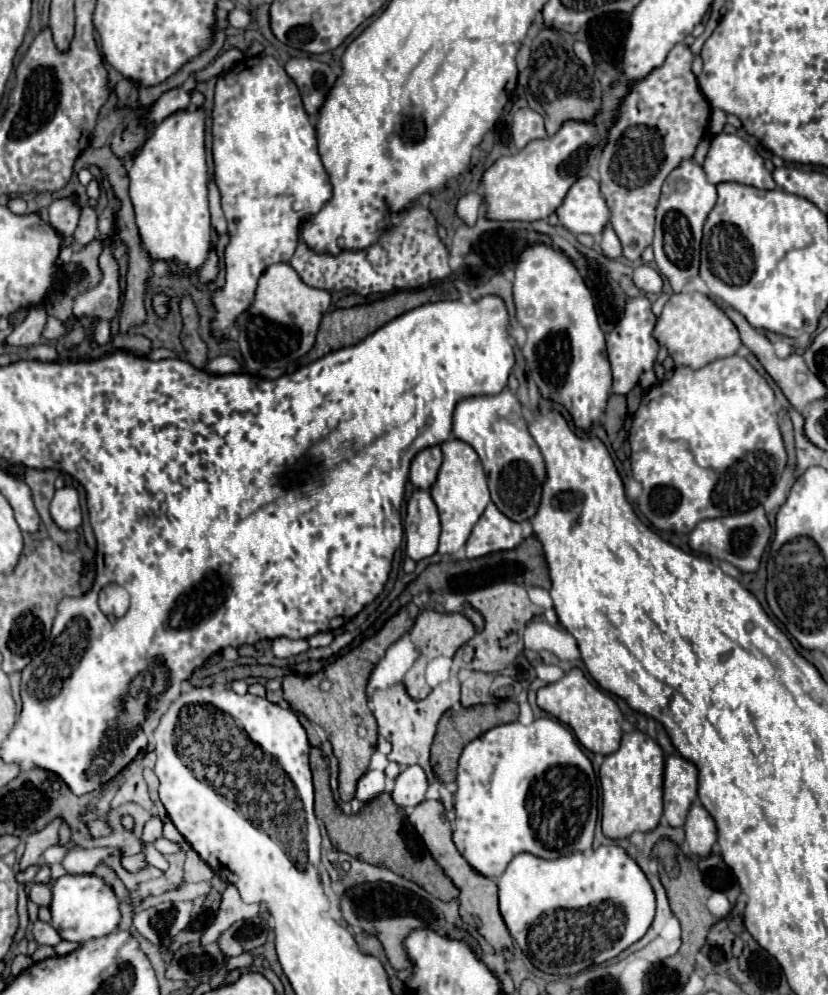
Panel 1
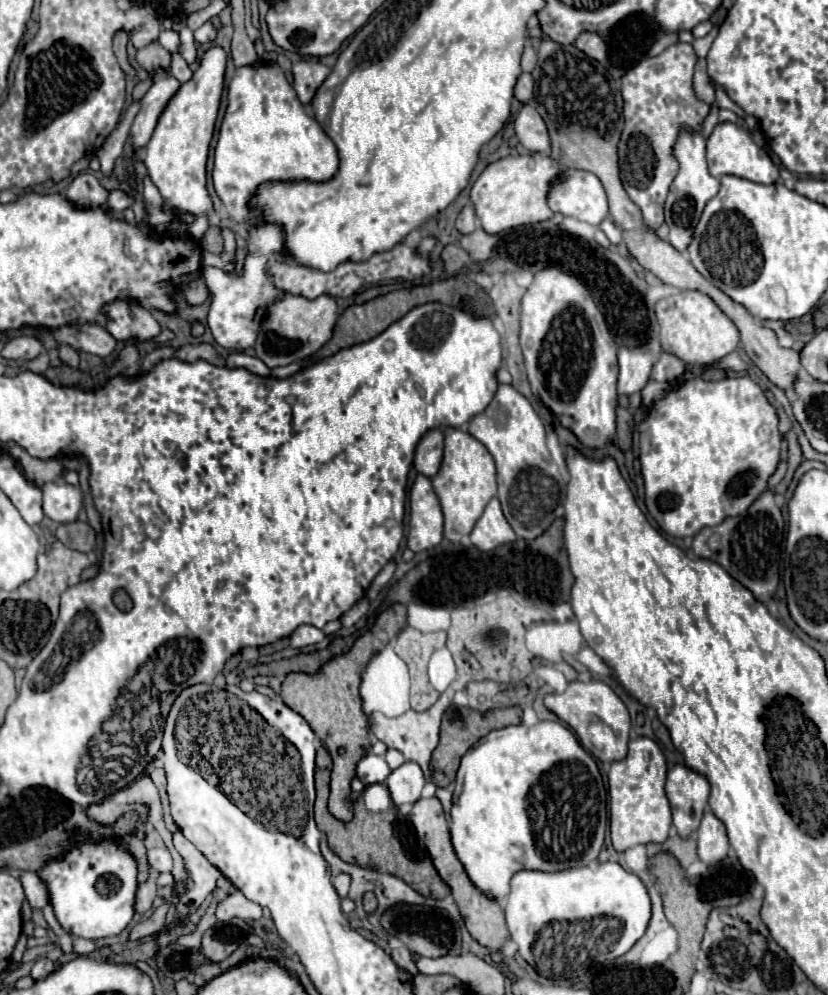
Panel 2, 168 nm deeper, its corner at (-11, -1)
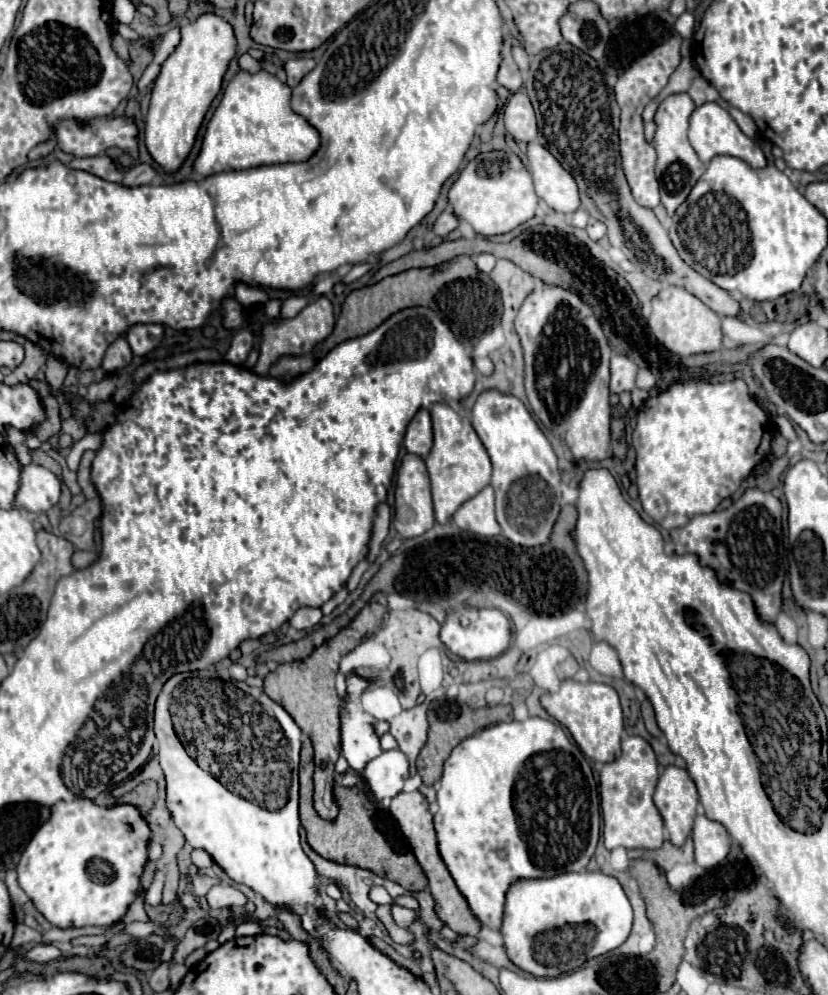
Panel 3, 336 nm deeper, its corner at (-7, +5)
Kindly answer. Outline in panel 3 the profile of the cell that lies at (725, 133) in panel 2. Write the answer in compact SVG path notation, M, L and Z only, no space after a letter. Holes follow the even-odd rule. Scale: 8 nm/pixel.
M707 102L699 108L695 108L695 112L691 114L689 120L689 142L695 148L697 156L701 162L711 162L715 156L735 156L743 162L747 162L751 168L765 168L767 166L767 158L763 154L763 150L759 148L759 144L751 138L747 138L741 128L737 126L737 122L729 116L727 110L723 110L721 106L717 106L715 102Z

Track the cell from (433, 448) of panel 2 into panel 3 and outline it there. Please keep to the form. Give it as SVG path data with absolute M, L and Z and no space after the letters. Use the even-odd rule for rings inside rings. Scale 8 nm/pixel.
M421 408L413 416L411 424L407 426L403 444L407 452L417 454L419 458L427 458L427 452L431 452L431 444L433 444L433 424L431 424L429 410Z

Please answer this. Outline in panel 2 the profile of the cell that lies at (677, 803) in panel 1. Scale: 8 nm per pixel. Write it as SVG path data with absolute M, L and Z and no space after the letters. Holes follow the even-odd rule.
M675 764L667 774L665 794L673 810L673 826L681 838L689 838L699 828L709 798L709 782L685 764Z

